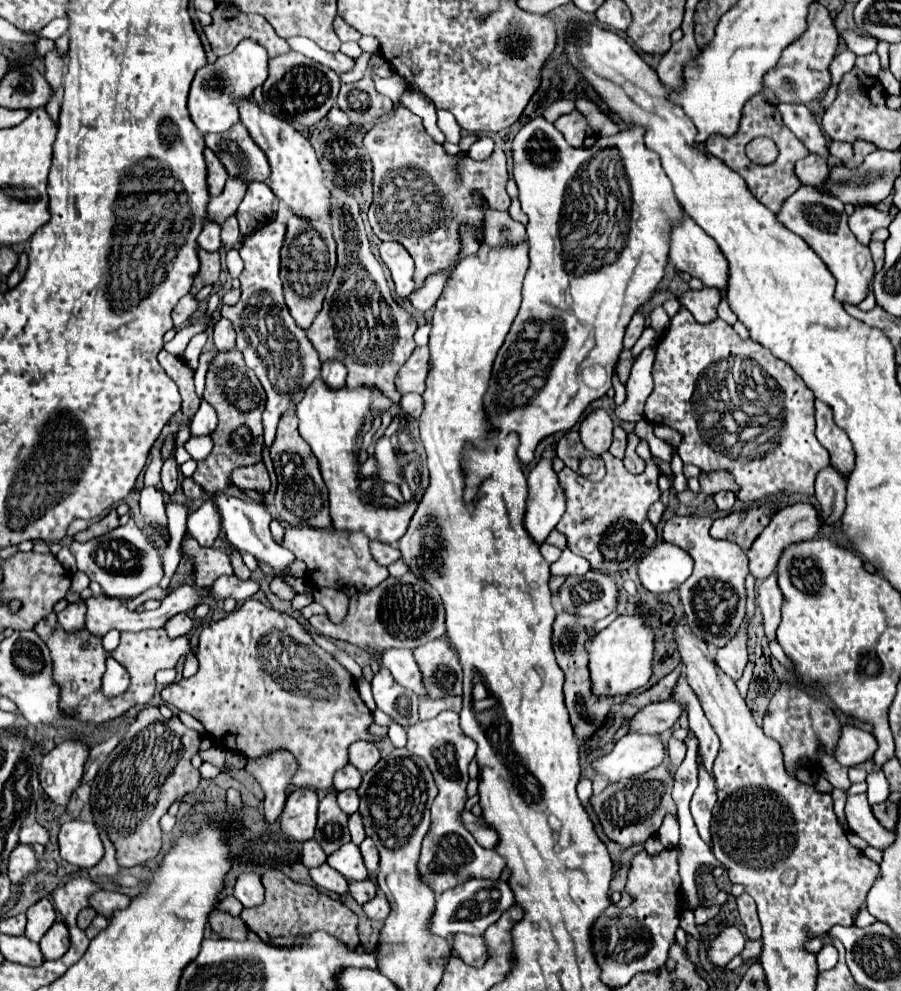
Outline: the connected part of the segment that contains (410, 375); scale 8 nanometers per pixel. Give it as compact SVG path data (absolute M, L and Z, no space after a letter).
M419 346L415 348L411 358L403 364L403 368L397 374L397 380L395 380L397 390L401 394L407 394L407 392L421 394L425 390L427 368L429 368L429 348Z

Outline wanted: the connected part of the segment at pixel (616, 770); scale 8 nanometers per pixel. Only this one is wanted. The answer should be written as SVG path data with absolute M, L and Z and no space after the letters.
M629 732L623 736L611 754L593 762L593 768L607 776L609 782L629 780L641 776L643 772L659 766L665 760L665 744L661 736L649 736L639 732Z

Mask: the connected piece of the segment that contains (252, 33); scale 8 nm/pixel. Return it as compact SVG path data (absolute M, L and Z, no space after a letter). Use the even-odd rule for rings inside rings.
M217 6L213 12L215 22L211 26L205 26L207 40L217 56L229 54L245 38L253 38L261 46L265 46L269 52L269 58L289 52L289 44L275 34L271 24L263 16L239 14L237 18L225 20L225 18L221 18L223 10L225 10L223 6Z

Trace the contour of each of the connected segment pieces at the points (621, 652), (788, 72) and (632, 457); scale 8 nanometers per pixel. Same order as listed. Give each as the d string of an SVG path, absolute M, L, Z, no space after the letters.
M619 616L605 630L595 634L589 646L589 670L593 692L597 696L617 696L631 694L633 690L643 688L653 674L653 642L653 628L643 616Z
M819 2L811 4L807 16L807 32L797 42L793 42L783 50L777 66L765 74L763 88L773 90L779 102L787 102L787 104L807 104L819 98L831 84L829 64L837 52L837 42L839 42L839 34L833 26L829 10Z
M629 434L629 444L627 444L627 452L625 452L625 466L631 474L640 474L645 470L645 460L641 460L635 452L639 444L639 436L637 434Z

